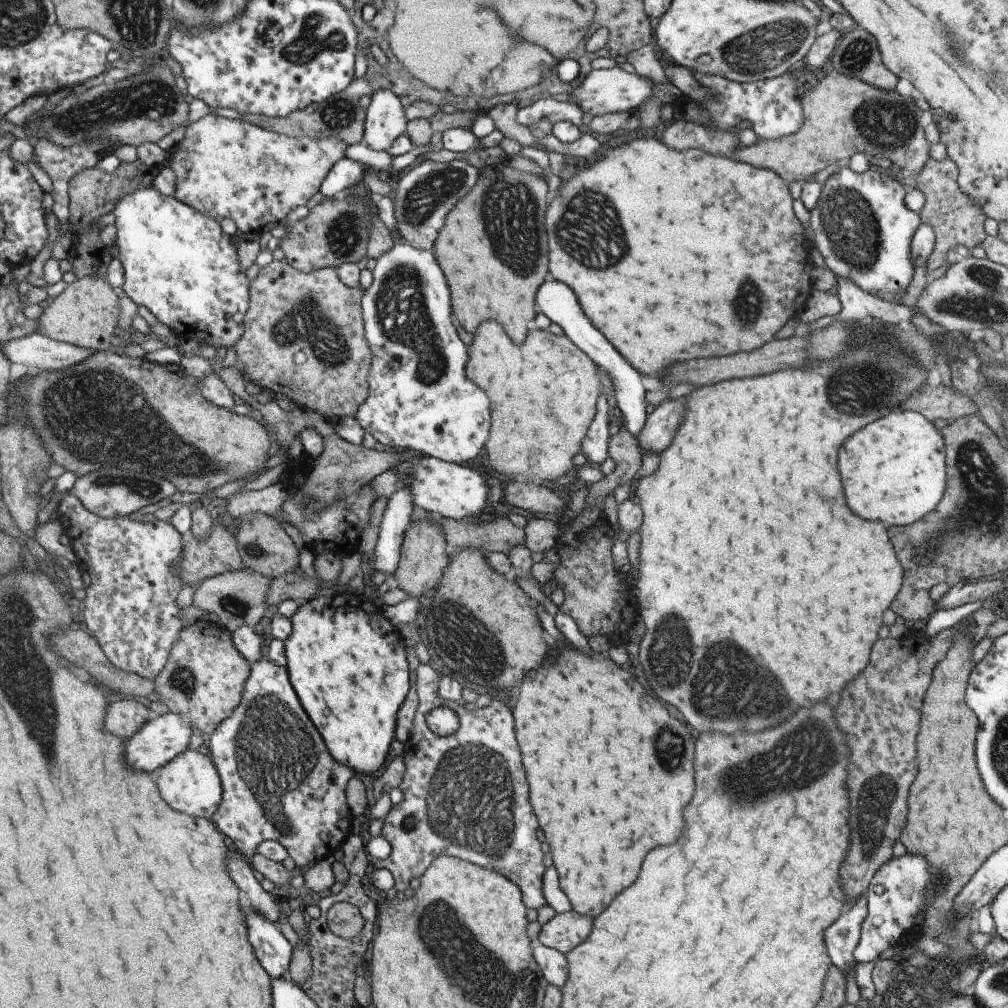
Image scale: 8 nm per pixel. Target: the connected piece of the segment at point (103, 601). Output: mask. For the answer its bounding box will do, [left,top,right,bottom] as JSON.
[55,495,184,681]

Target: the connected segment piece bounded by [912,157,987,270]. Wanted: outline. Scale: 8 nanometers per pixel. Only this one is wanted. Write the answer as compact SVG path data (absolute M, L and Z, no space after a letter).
M949 158L943 160L928 160L923 164L921 172L912 176L915 180L915 189L919 190L925 199L923 207L918 213L920 222L931 226L934 233L933 252L927 258L926 269L932 270L946 264L946 253L951 249L963 250L980 246L986 238L984 223L987 216L981 212L977 204L971 202L957 185L957 168Z

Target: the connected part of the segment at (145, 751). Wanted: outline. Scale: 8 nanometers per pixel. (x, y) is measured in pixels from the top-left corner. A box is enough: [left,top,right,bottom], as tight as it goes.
[125,714,192,772]

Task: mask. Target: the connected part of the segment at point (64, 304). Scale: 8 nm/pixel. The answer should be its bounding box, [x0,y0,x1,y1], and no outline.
[37,275,121,352]

